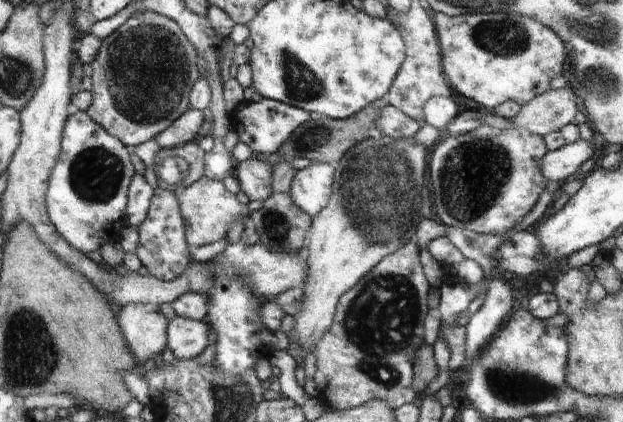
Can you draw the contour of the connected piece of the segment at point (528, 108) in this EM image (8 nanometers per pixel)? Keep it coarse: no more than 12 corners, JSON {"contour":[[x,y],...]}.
{"contour":[[568,86],[521,105],[512,126],[538,135],[581,117]]}

